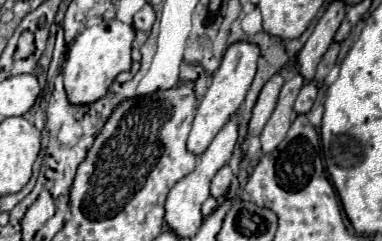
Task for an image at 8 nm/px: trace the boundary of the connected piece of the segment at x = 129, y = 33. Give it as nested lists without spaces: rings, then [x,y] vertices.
[[[108,19],[100,21],[92,27],[86,27],[74,41],[74,45],[68,49],[68,55],[64,59],[64,87],[68,93],[68,99],[72,103],[88,105],[108,91],[112,81],[118,73],[130,69],[130,49],[136,33],[132,23],[124,23],[120,19]]]

